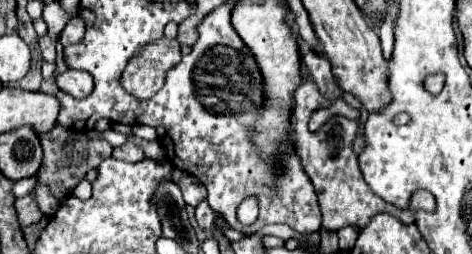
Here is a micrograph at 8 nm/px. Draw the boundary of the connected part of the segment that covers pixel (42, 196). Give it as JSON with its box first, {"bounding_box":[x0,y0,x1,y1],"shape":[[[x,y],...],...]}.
{"bounding_box":[34,186,60,216],"shape":[[[38,186],[38,190],[34,190],[34,192],[36,192],[36,200],[38,200],[38,204],[40,204],[40,210],[42,210],[46,216],[52,216],[52,214],[56,212],[56,208],[60,206],[60,202],[48,192],[46,186]]]}

